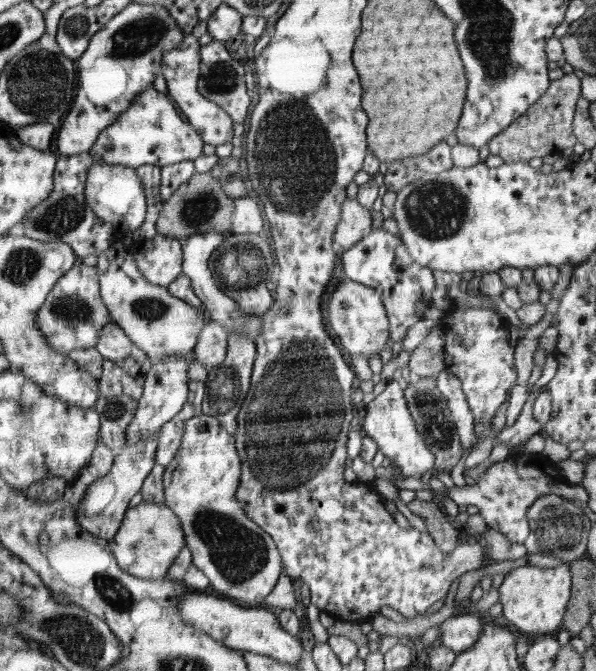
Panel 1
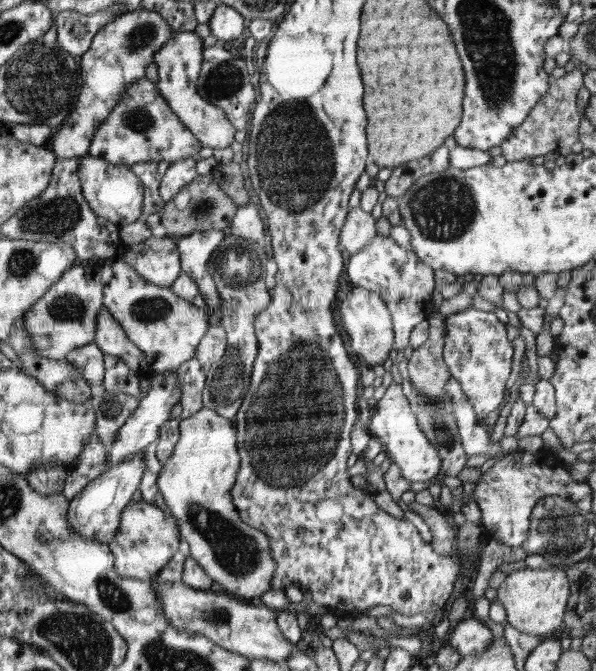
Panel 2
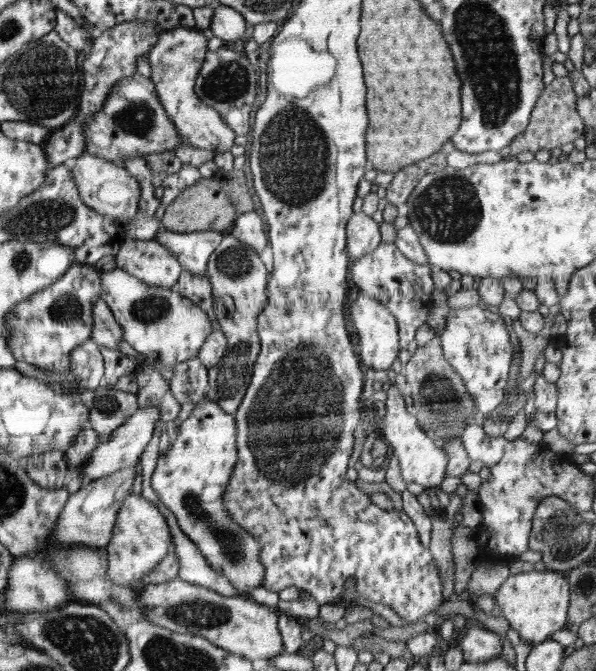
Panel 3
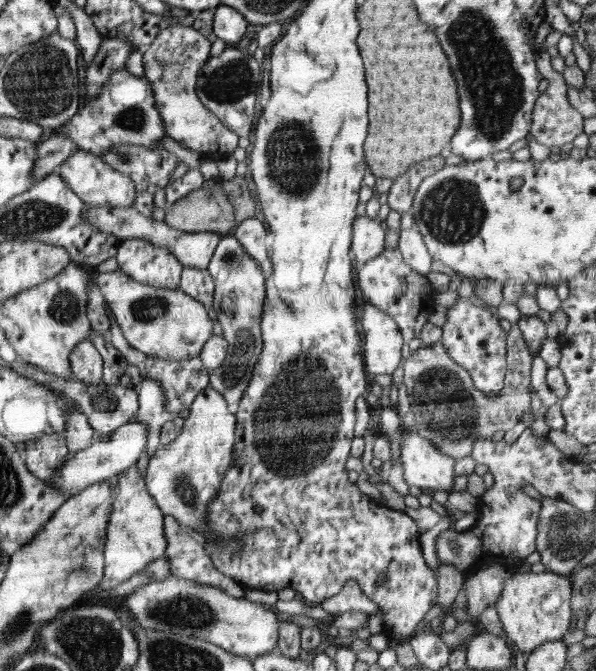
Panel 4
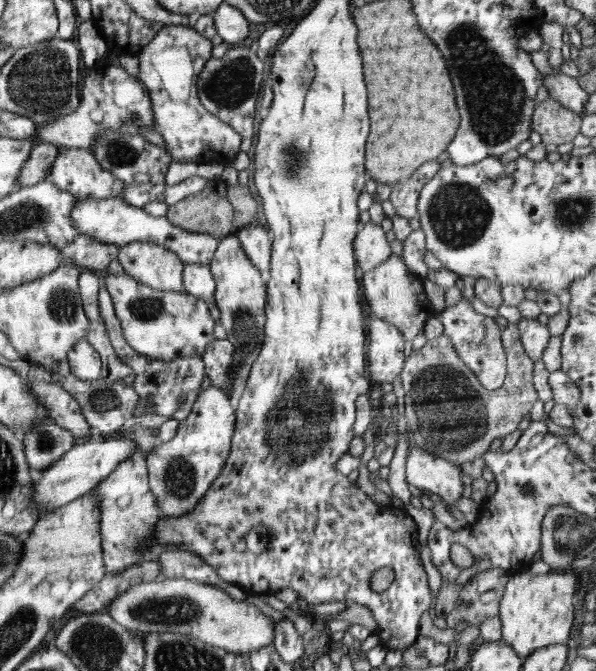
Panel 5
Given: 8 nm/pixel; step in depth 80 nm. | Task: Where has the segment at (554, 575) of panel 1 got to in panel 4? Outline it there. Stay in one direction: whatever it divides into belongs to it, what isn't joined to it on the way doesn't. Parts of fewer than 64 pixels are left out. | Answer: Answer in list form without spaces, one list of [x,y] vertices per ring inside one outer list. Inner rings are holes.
[[[551,571],[542,574],[528,572],[513,574],[506,579],[504,590],[496,602],[504,634],[521,651],[531,653],[538,645],[560,641],[572,622],[572,583],[570,576],[558,575]]]

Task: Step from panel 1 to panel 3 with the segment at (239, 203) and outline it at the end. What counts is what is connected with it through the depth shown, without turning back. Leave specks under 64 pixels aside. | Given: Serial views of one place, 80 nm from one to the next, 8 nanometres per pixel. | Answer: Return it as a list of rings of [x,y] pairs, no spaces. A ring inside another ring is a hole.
[[[255,210],[237,215],[229,233],[259,255],[268,246],[269,236],[264,233],[264,222]]]

